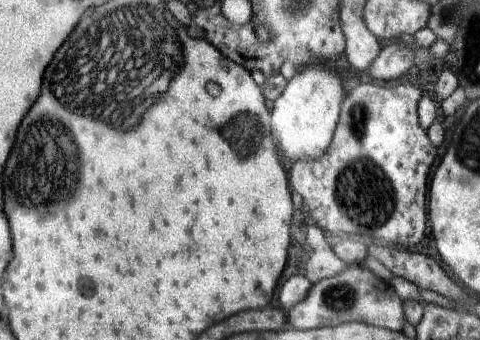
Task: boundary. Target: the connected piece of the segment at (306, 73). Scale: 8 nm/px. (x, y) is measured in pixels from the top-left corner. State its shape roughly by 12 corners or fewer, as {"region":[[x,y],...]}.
{"region":[[326,62],[286,81],[270,112],[280,156],[317,158],[347,96]]}

